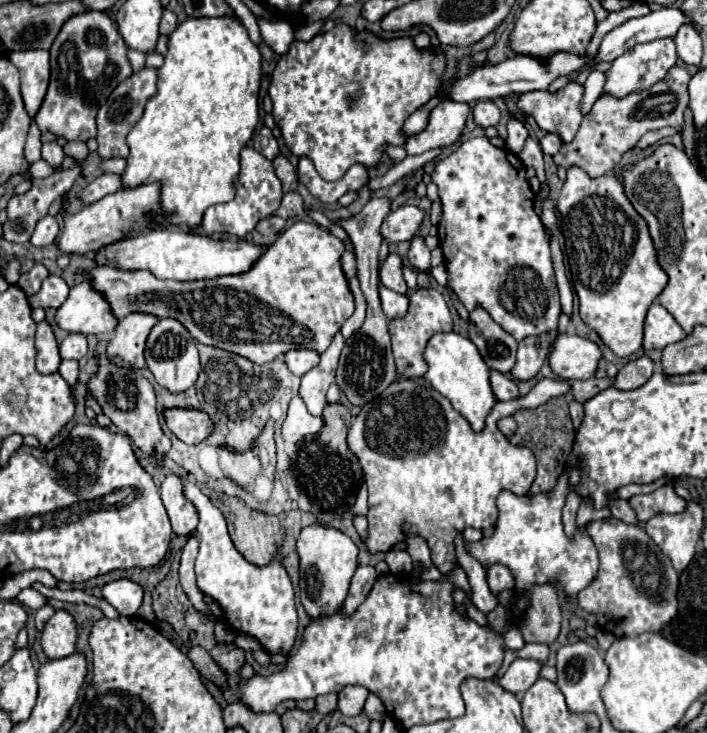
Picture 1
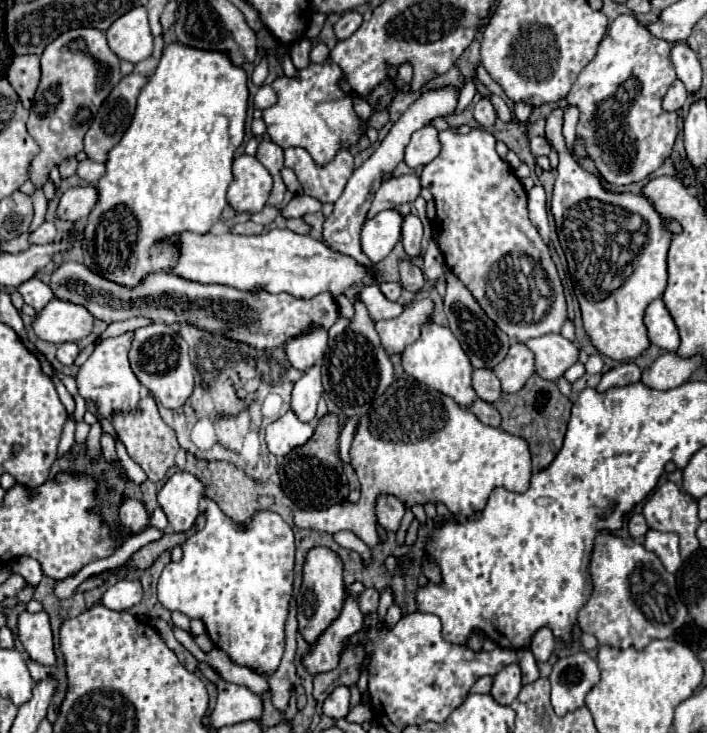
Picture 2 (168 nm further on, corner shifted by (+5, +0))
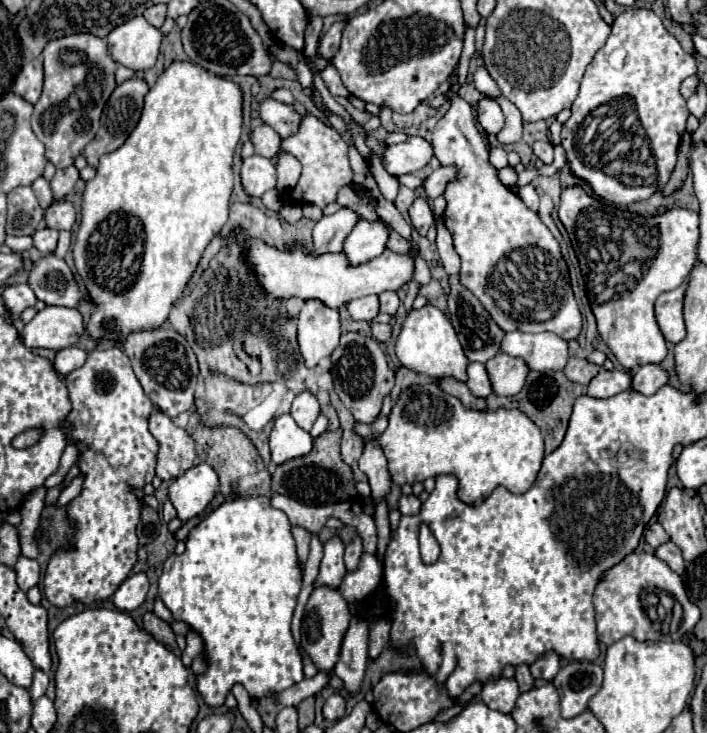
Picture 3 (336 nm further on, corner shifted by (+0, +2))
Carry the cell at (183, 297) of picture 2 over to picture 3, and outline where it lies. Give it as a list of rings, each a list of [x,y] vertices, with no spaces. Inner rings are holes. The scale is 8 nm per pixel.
[[[46,255],[32,263],[28,285],[32,287],[36,299],[44,301],[46,305],[76,307],[80,301],[80,289],[72,271],[64,259],[56,255]]]

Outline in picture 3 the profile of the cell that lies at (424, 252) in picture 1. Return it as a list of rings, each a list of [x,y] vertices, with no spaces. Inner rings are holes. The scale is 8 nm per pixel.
[[[418,197],[412,205],[410,205],[410,219],[412,219],[412,225],[414,229],[420,233],[420,235],[426,235],[432,221],[434,221],[434,213],[430,209],[430,205],[426,203],[426,199]]]

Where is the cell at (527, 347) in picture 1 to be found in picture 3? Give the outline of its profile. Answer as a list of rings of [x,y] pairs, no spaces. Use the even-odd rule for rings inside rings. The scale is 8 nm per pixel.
[[[504,353],[494,355],[486,363],[486,371],[492,383],[492,391],[500,397],[516,395],[524,387],[524,381],[528,375],[528,367],[522,359],[510,357]]]

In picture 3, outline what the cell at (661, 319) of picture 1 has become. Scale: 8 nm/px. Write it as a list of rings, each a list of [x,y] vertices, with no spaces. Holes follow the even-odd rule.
[[[686,283],[676,287],[674,291],[662,293],[656,299],[656,321],[666,341],[680,343],[686,337],[686,327],[682,319],[682,305],[684,305]]]

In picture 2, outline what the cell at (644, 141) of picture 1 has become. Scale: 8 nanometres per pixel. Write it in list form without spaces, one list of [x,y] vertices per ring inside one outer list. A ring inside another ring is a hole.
[[[619,15],[611,25],[609,35],[601,41],[595,59],[579,73],[569,91],[569,103],[577,105],[581,111],[577,135],[585,139],[587,153],[597,163],[597,169],[607,183],[625,185],[641,181],[671,155],[679,113],[661,109],[663,95],[677,79],[669,49],[671,43],[653,37],[633,15]],[[611,99],[611,109],[619,109],[619,131],[609,131],[599,115],[601,103]],[[619,143],[629,143],[629,151],[621,153],[621,149],[615,147]]]

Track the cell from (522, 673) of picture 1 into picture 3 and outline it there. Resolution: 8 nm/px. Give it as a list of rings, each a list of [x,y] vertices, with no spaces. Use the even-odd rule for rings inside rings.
[[[500,677],[498,681],[486,683],[482,689],[482,701],[500,713],[510,713],[518,695],[520,695],[520,691],[518,691],[516,679]]]

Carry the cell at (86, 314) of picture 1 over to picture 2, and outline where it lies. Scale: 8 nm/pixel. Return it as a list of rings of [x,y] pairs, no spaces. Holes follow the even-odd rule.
[[[55,297],[43,311],[39,311],[33,331],[43,341],[61,345],[87,337],[93,329],[93,321],[95,317],[91,317],[83,305],[71,305],[71,301],[59,301]]]

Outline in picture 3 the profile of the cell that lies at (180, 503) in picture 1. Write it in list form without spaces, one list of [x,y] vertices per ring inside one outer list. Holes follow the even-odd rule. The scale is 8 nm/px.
[[[208,463],[190,467],[184,475],[172,481],[170,501],[178,511],[178,519],[188,521],[200,515],[218,491],[218,475]]]

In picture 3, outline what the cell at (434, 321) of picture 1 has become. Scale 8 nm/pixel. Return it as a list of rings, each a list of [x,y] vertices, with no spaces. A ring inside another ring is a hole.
[[[372,321],[372,323],[370,323],[370,331],[372,331],[372,335],[374,335],[378,341],[386,341],[386,339],[390,337],[392,327],[386,325],[386,323],[376,323],[376,321]]]

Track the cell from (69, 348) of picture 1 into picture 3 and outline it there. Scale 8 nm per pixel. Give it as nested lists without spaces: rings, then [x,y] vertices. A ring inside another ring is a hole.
[[[66,347],[64,351],[56,353],[56,357],[54,357],[54,369],[66,377],[76,367],[82,367],[84,359],[86,359],[86,351],[76,349],[76,347]]]

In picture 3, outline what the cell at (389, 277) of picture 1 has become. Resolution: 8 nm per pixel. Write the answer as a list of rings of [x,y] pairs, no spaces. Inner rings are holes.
[[[386,291],[386,293],[380,293],[378,295],[378,301],[380,301],[380,313],[386,313],[386,315],[394,315],[400,301],[398,301],[398,295],[392,293],[392,291]]]

